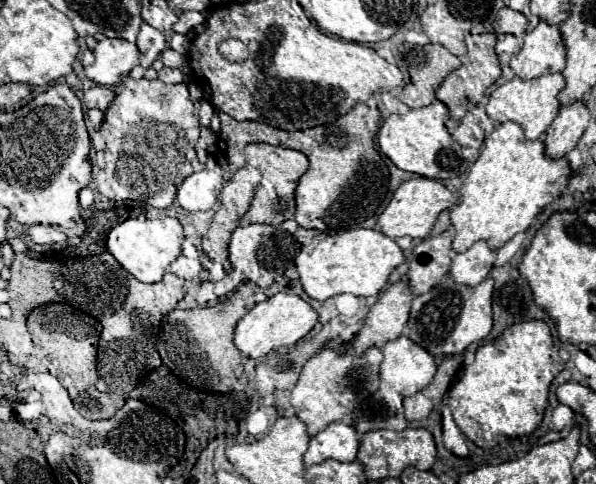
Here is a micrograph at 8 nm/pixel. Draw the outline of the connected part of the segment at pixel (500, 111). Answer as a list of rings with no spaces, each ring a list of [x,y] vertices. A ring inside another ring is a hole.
[[[560,72],[548,74],[548,76],[540,76],[540,78],[532,78],[532,80],[520,80],[520,78],[512,78],[510,82],[498,86],[492,94],[490,94],[490,102],[486,106],[486,114],[494,120],[494,122],[506,122],[512,120],[516,124],[520,124],[524,128],[526,138],[536,140],[542,138],[548,130],[548,126],[554,122],[558,110],[560,110],[560,102],[558,102],[558,92],[564,88],[566,80]]]

